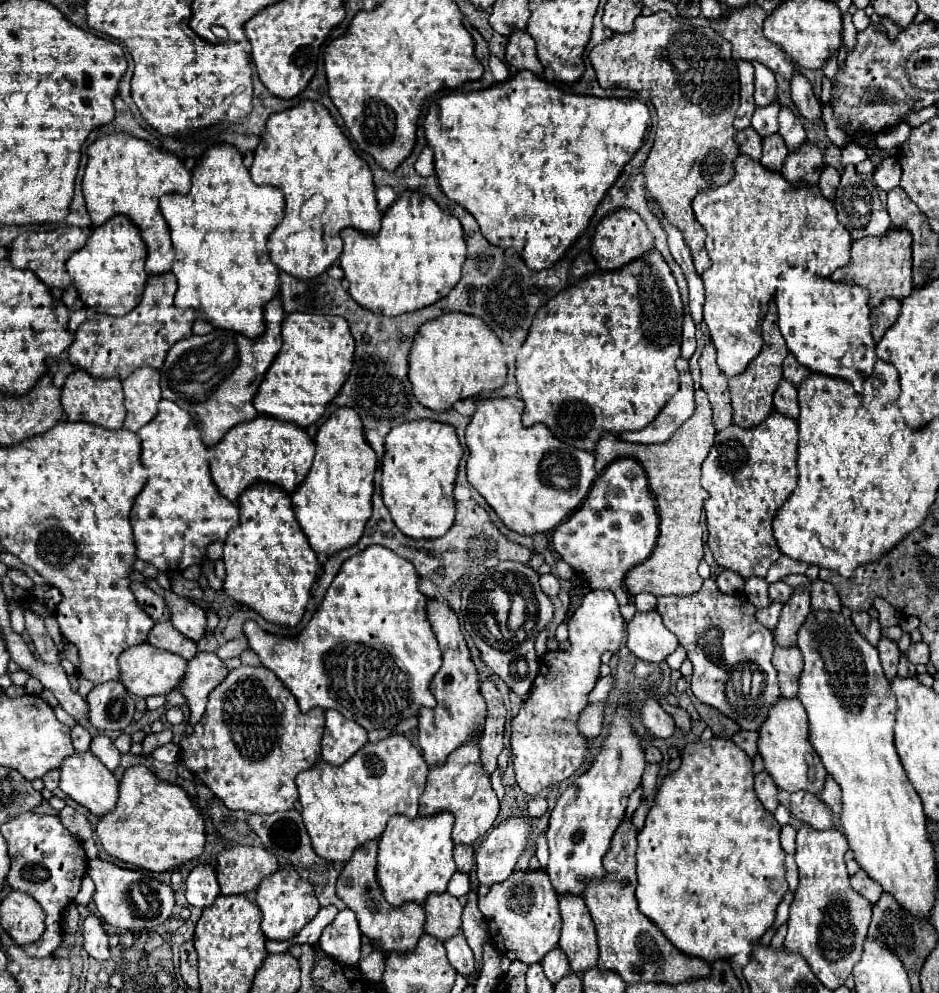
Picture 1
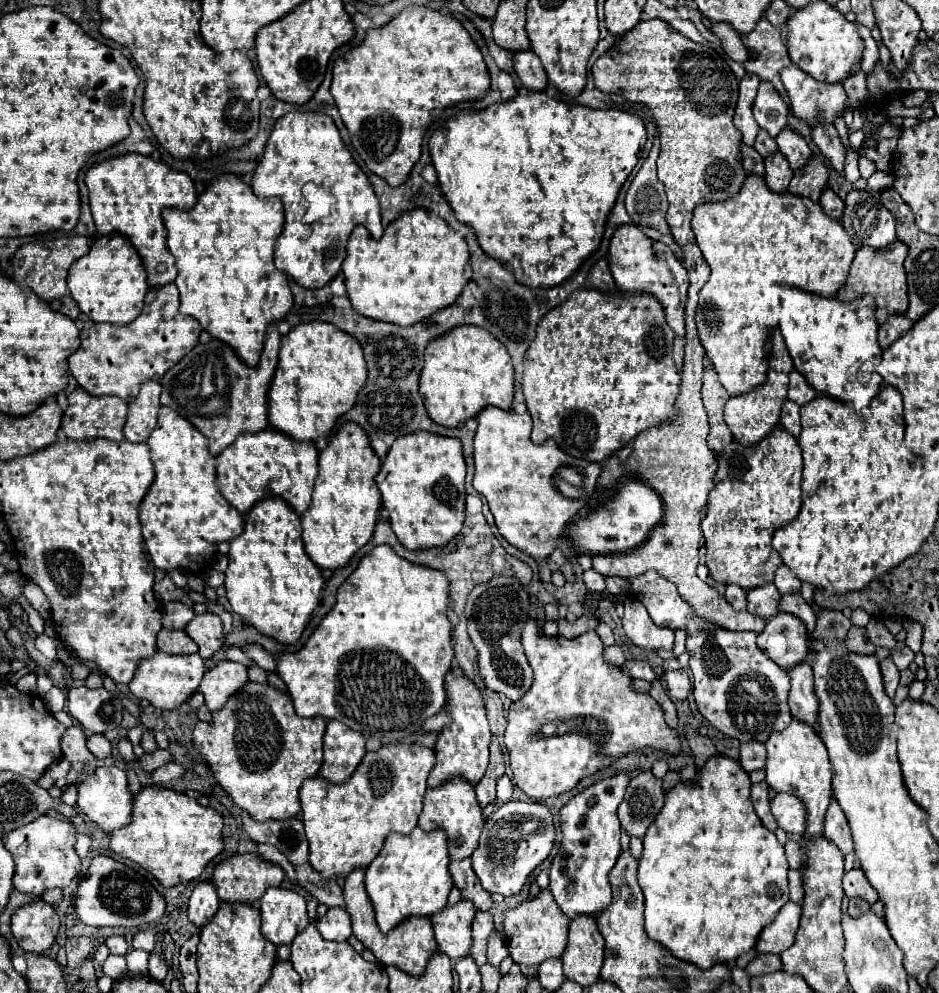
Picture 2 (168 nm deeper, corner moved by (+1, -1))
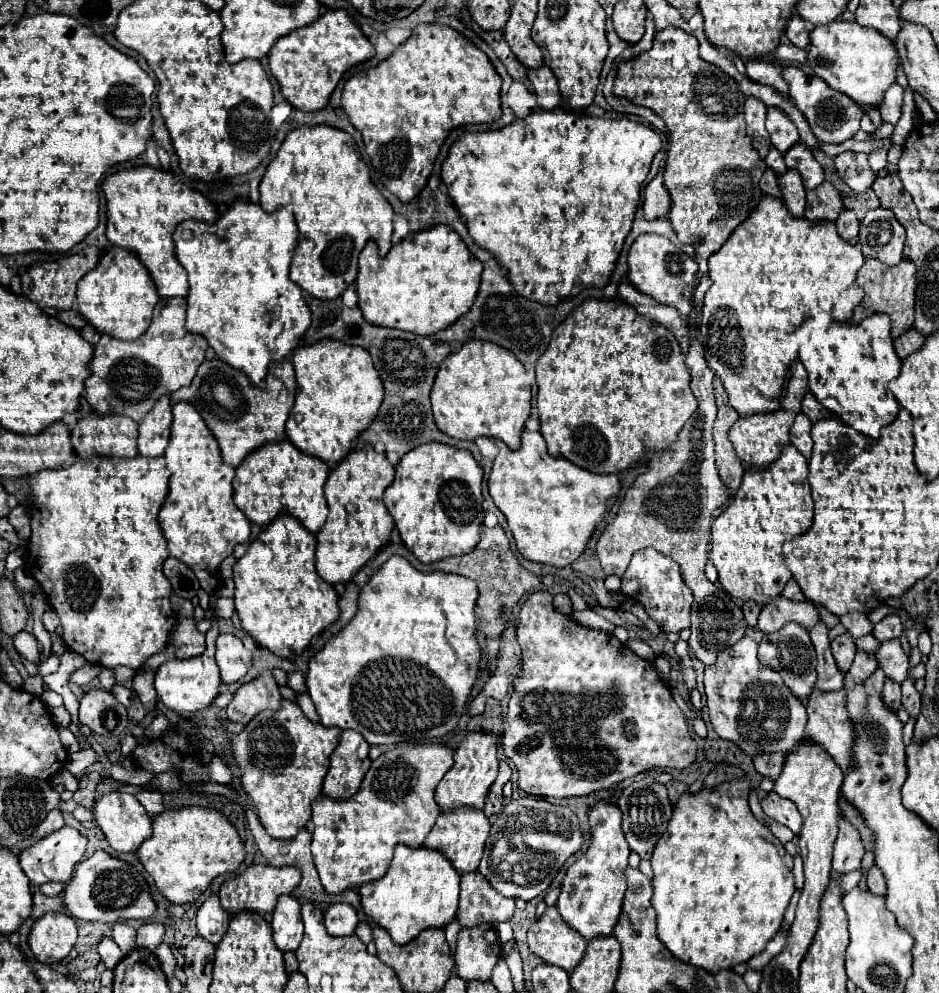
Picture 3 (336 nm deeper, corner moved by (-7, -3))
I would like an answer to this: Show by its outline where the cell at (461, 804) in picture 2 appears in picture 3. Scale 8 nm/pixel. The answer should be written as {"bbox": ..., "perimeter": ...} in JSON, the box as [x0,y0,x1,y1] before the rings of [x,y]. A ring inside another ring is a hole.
{"bbox":[423,808,491,872],"perimeter":[[[459,808],[459,810],[453,810],[453,812],[441,812],[437,822],[435,822],[435,826],[431,828],[429,836],[425,838],[423,846],[441,850],[449,858],[449,862],[453,864],[453,868],[457,872],[473,872],[479,866],[489,828],[491,826],[489,826],[489,820],[483,814],[483,810]]]}

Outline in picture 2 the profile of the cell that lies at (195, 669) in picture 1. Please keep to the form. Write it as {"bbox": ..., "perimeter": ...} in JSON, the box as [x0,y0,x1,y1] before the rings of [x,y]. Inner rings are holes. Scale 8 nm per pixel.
{"bbox":[199,662,247,712],"perimeter":[[[221,662],[205,672],[205,678],[199,686],[199,690],[205,696],[205,704],[211,712],[217,712],[225,706],[225,702],[237,694],[245,684],[247,678],[247,666],[239,662]]]}

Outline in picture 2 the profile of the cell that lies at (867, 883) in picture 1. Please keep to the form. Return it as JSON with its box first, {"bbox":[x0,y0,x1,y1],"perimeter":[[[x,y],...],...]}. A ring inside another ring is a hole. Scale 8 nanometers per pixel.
{"bbox":[843,868,877,904],"perimeter":[[[853,868],[851,872],[847,872],[843,876],[843,888],[845,888],[845,894],[849,898],[853,896],[861,896],[863,900],[867,900],[869,904],[873,904],[877,900],[877,892],[875,888],[869,884],[869,880],[865,878],[863,870],[861,868]]]}

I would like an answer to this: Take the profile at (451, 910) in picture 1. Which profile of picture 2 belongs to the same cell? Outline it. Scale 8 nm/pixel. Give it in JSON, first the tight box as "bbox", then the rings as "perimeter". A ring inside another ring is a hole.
{"bbox":[431,900,475,960],"perimeter":[[[459,900],[455,906],[443,908],[435,916],[431,916],[439,950],[451,960],[459,960],[471,954],[473,918],[475,910],[469,900]]]}

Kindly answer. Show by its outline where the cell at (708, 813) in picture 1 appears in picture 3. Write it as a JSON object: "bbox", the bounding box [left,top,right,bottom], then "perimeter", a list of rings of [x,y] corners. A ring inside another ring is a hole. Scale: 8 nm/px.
{"bbox":[651,776,795,974],"perimeter":[[[743,776],[711,790],[703,788],[697,794],[681,794],[673,808],[667,832],[655,844],[651,856],[651,904],[657,912],[659,940],[679,960],[705,968],[711,974],[733,968],[763,952],[767,942],[779,932],[785,908],[795,892],[793,856],[777,842],[771,830],[753,816],[749,808],[749,790],[749,778]]]}

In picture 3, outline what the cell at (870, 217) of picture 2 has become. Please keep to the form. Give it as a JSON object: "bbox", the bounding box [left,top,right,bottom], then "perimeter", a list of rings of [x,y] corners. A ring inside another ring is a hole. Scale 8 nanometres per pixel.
{"bbox":[859,208,905,266],"perimeter":[[[875,208],[861,220],[859,248],[865,258],[877,258],[889,266],[899,264],[903,258],[905,228],[889,212],[889,208]]]}

